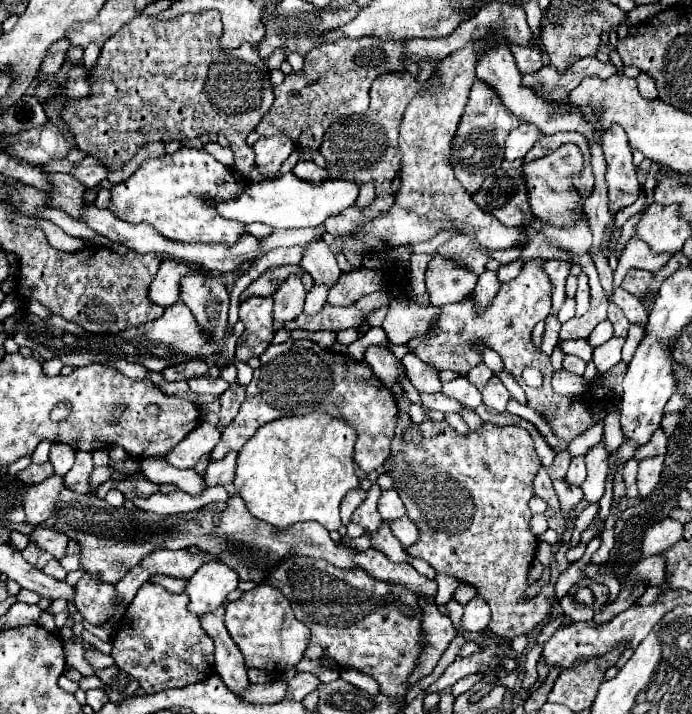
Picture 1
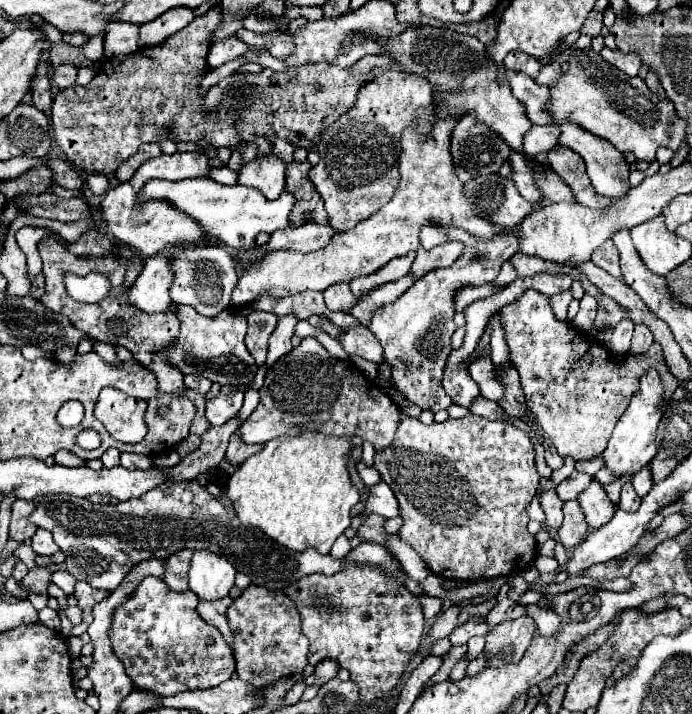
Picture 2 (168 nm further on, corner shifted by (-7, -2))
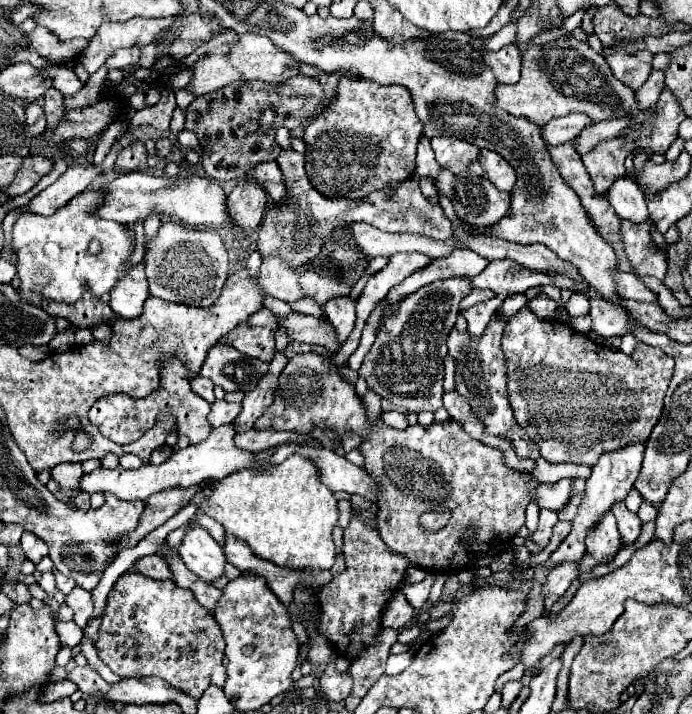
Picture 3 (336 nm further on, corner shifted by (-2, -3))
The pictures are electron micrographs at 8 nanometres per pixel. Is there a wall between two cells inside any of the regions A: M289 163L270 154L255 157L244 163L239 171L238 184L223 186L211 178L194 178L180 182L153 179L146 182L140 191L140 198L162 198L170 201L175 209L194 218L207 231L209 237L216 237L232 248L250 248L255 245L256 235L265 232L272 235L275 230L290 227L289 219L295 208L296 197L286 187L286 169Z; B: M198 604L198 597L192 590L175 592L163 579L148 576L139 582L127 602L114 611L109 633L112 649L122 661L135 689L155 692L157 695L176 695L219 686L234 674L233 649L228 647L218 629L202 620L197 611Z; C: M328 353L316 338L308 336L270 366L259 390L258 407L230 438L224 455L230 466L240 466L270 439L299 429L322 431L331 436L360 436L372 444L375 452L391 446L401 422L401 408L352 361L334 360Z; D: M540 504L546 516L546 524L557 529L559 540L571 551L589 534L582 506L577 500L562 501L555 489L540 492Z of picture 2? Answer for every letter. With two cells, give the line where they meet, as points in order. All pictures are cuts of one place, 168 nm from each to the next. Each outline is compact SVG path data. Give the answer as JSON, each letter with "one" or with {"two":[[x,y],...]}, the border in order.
{"A":{"two":[[238,184],[242,183],[257,188],[271,199],[275,198],[284,188]]},"B":"one","C":{"two":[[237,432],[237,435],[246,443],[260,443],[262,445]]},"D":{"two":[[563,501],[562,521],[558,529]]}}

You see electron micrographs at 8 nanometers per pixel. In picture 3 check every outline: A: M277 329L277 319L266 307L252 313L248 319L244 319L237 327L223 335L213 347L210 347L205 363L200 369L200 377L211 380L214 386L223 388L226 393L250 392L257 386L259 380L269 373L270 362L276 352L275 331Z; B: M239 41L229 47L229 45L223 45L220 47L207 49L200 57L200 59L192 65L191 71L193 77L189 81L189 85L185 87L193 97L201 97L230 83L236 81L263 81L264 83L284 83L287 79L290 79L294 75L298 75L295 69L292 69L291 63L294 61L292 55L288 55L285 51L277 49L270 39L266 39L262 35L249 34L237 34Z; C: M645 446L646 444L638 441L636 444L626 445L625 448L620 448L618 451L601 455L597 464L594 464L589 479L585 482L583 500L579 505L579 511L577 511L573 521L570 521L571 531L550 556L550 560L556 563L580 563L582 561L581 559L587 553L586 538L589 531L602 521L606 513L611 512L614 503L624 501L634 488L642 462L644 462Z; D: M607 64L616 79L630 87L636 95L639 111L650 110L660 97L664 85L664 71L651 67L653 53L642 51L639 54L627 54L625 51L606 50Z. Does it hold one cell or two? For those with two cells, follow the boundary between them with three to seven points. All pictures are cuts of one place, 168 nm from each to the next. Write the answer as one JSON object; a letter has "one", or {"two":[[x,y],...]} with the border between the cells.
{"A":{"two":[[218,342],[228,343],[242,354],[258,358],[269,364]]},"B":"one","C":"one","D":{"two":[[654,70],[643,82],[634,92]]}}

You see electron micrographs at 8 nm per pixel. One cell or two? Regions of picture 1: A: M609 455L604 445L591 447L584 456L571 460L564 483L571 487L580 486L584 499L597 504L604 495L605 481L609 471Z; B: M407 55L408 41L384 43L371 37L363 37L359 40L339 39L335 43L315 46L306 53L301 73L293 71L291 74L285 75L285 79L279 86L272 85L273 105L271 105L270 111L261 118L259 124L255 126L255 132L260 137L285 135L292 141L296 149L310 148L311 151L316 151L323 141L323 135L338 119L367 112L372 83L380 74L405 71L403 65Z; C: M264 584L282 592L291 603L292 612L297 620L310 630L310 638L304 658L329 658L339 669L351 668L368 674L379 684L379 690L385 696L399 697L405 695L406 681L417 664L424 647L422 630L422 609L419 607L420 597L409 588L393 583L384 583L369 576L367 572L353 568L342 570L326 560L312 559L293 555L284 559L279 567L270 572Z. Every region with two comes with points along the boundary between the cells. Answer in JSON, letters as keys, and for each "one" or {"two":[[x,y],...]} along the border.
{"A":{"two":[[584,456],[586,473],[580,485]]},"B":"one","C":"one"}

